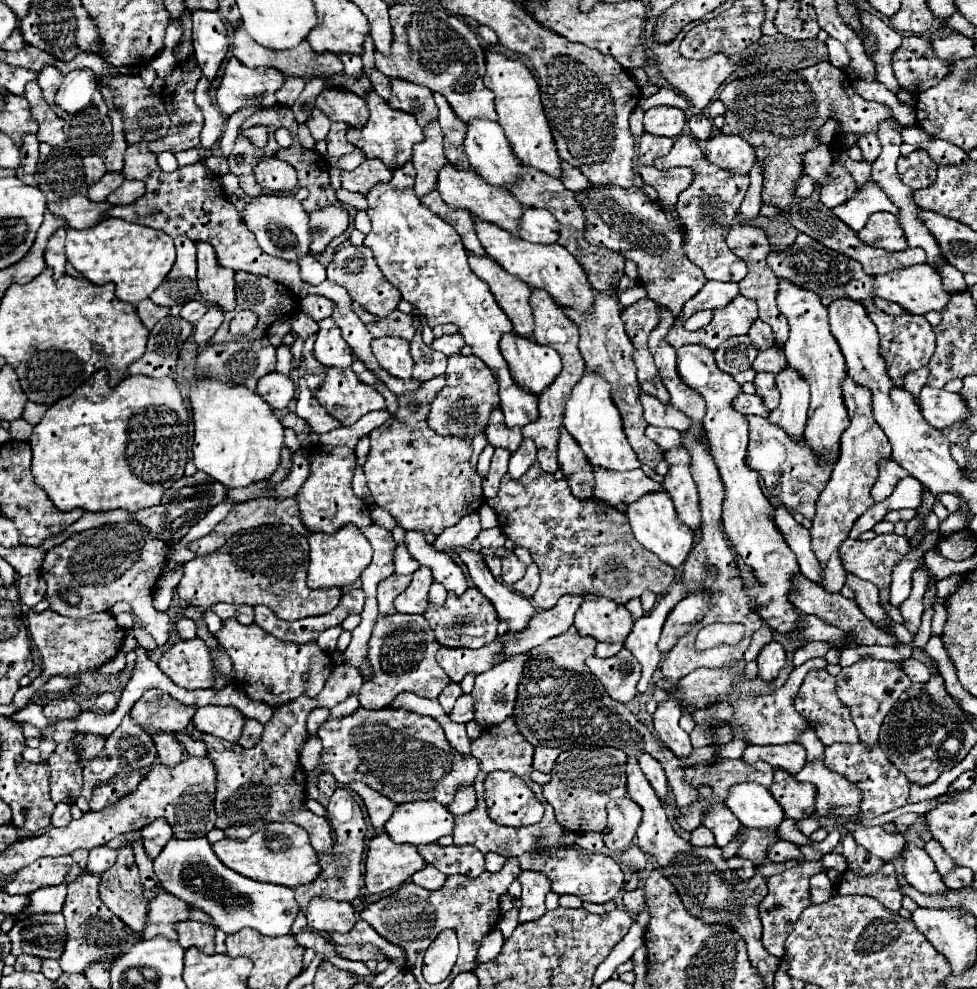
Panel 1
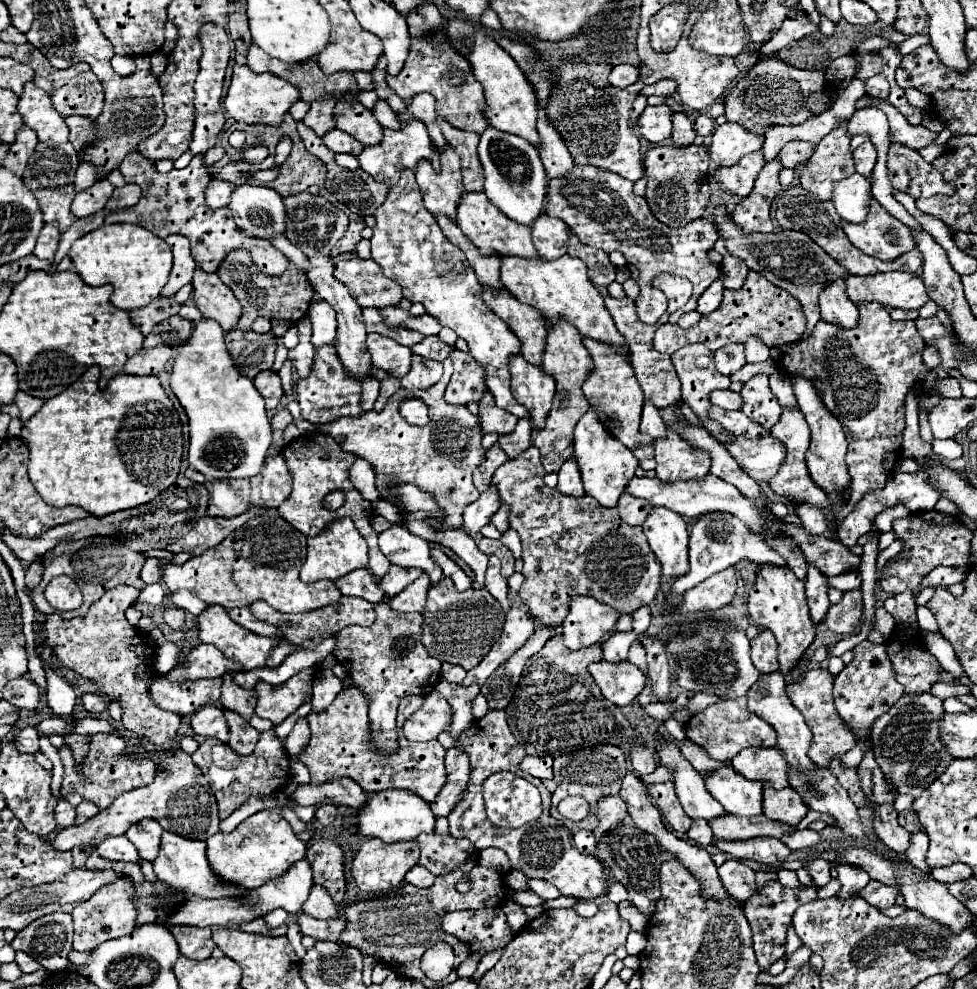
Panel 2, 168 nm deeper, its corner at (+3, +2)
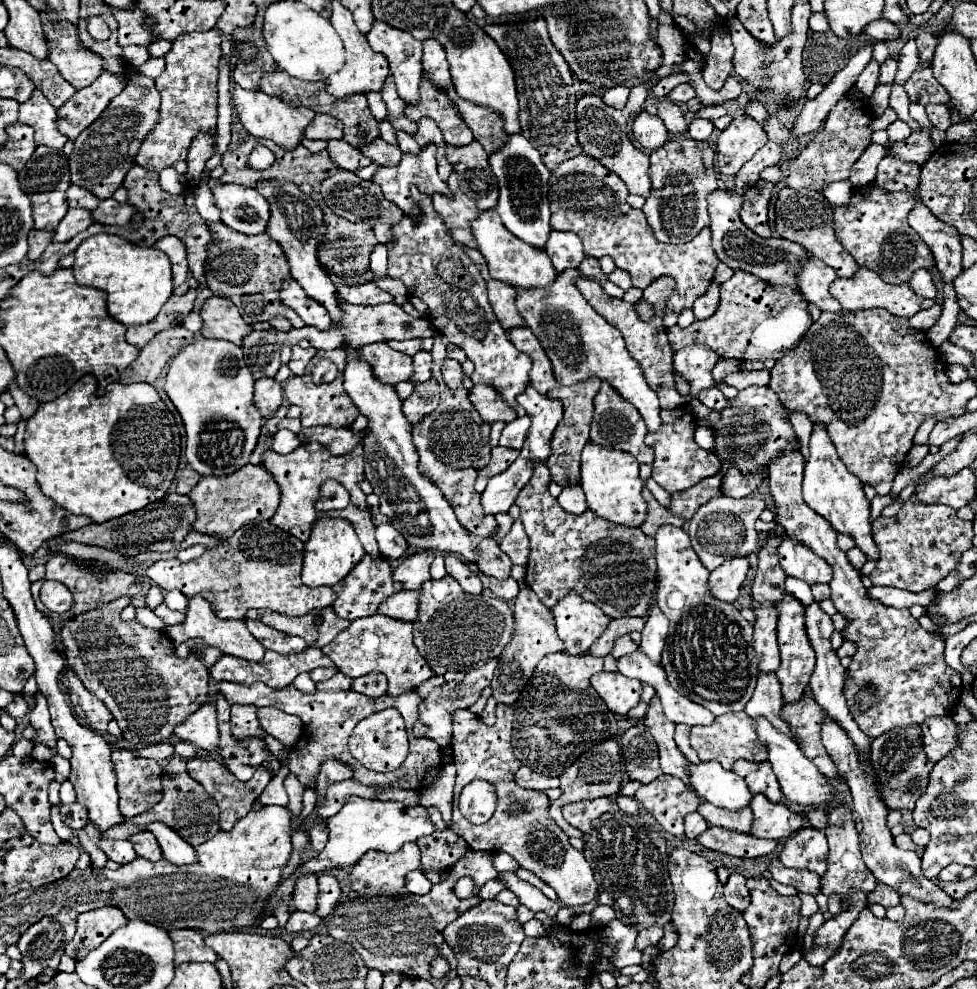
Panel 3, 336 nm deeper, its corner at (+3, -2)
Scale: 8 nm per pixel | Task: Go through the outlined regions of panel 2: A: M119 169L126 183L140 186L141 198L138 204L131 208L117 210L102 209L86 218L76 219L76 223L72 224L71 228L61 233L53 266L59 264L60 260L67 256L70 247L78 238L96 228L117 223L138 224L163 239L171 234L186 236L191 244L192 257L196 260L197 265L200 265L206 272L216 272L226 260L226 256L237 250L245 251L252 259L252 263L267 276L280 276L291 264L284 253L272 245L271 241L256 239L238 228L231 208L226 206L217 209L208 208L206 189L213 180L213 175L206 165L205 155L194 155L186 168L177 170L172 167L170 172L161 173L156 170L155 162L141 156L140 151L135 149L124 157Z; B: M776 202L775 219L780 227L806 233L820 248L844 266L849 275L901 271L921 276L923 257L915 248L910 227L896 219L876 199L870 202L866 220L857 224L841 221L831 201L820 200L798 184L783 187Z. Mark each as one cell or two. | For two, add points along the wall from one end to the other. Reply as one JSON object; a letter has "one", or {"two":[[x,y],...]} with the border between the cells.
{"A":"one","B":{"two":[[841,221],[841,228],[852,243],[861,251],[882,260],[893,259],[914,247]]}}

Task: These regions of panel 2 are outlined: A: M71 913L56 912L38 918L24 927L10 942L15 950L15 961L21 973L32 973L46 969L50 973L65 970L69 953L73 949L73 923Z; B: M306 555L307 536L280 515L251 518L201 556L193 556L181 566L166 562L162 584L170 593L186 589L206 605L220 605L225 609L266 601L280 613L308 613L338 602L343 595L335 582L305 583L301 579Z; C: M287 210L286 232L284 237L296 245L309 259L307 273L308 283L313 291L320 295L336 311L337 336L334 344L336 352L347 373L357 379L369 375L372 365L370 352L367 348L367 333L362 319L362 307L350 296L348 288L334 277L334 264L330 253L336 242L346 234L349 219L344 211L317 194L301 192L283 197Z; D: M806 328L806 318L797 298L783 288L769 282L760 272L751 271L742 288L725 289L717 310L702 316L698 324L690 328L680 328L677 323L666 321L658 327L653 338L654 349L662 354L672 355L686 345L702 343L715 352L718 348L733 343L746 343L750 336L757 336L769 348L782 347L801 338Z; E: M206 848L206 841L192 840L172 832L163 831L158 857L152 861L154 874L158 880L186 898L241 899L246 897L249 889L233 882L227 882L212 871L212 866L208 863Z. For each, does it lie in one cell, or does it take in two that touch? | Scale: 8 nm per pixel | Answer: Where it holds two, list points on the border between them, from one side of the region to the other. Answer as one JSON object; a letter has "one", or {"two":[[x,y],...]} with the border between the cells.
{"A":{"two":[[15,951],[21,950],[28,953],[43,967]]},"B":"one","C":"one","D":"one","E":"one"}

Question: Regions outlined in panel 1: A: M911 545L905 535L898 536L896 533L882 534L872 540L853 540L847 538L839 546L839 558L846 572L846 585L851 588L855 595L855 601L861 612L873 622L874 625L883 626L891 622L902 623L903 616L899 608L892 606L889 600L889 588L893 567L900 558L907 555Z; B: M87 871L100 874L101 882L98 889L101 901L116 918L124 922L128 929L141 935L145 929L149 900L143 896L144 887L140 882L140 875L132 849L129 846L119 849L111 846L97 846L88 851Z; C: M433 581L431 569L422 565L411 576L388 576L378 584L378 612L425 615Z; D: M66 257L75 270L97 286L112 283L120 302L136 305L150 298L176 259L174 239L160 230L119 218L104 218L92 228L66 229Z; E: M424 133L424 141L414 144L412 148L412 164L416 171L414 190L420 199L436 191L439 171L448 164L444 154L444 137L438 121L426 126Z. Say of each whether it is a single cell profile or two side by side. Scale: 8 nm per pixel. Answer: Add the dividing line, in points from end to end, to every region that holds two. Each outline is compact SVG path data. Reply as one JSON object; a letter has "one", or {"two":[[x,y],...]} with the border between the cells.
{"A":{"two":[[846,573],[851,573],[868,580],[876,587],[878,603],[891,621]]},"B":{"two":[[116,849],[116,860],[100,875]]},"C":{"two":[[412,575],[408,585],[393,601],[396,611]]},"D":"one","E":"one"}

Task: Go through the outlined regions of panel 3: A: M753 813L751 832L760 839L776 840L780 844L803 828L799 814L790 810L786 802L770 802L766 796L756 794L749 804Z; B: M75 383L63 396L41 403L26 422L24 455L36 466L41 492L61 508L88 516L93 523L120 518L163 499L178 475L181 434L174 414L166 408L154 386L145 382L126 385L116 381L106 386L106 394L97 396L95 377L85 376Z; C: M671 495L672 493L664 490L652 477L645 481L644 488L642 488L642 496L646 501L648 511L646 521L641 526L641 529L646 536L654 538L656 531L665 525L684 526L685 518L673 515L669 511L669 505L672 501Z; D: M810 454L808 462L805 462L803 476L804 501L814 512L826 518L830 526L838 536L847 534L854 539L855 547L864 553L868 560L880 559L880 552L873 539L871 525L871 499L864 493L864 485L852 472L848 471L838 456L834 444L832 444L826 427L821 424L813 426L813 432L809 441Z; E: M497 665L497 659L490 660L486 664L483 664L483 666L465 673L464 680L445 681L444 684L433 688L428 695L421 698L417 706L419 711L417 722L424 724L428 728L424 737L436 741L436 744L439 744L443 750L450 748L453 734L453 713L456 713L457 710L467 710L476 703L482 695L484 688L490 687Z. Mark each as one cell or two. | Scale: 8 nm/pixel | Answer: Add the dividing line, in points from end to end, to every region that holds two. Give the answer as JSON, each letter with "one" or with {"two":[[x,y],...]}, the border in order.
{"A":"one","B":"one","C":{"two":[[644,487],[649,490],[659,503],[668,507]]},"D":"one","E":"one"}

